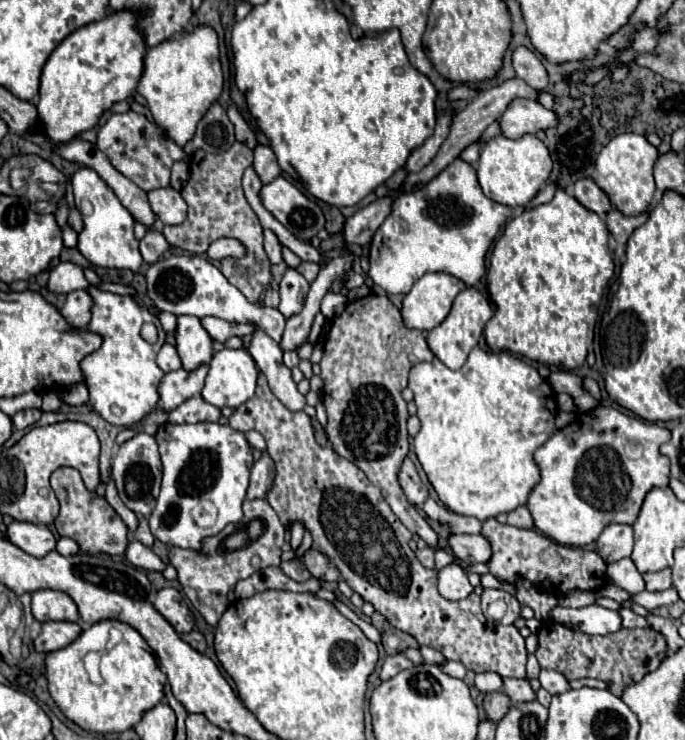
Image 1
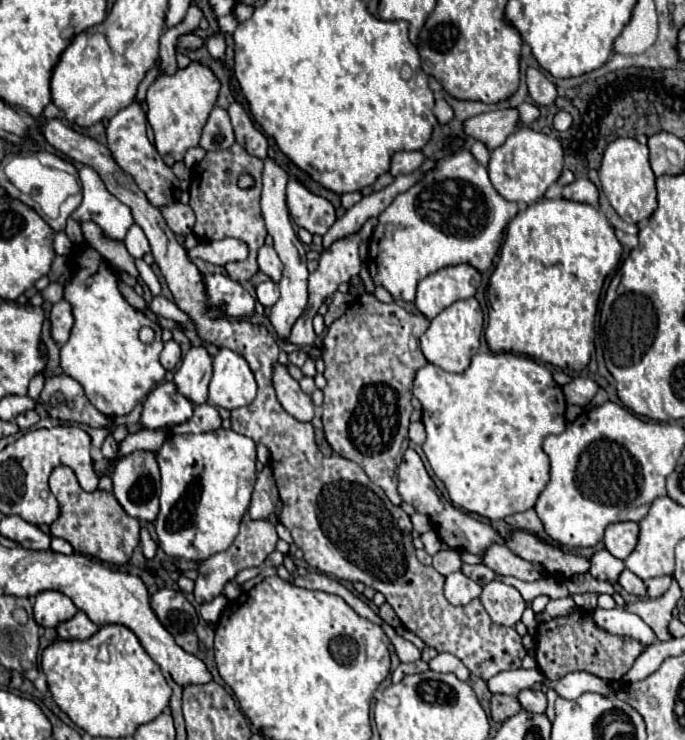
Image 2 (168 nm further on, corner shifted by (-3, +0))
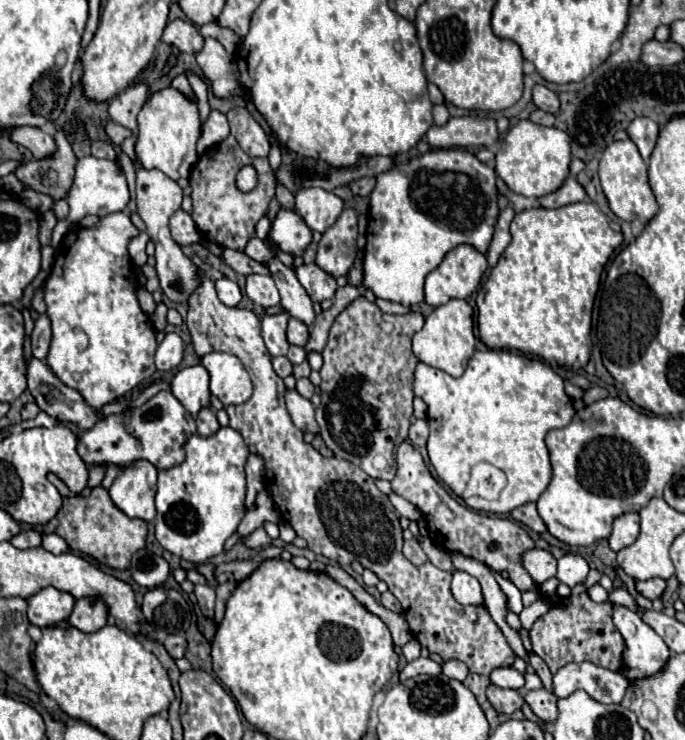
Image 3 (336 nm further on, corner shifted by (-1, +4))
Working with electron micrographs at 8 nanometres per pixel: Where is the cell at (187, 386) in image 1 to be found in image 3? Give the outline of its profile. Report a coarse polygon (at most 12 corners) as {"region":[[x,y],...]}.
{"region":[[170,391],[84,431],[88,465],[184,461],[192,415]]}

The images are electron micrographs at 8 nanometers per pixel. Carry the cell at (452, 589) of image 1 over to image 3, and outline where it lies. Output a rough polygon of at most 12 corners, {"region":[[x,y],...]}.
{"region":[[456,571],[452,595],[462,605],[482,605],[480,583]]}

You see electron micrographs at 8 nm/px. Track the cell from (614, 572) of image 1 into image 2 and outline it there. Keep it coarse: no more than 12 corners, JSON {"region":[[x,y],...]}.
{"region":[[622,571],[618,583],[628,593],[646,597],[646,587],[640,577]]}

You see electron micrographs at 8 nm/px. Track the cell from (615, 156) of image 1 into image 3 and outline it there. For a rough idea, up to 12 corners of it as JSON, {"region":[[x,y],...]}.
{"region":[[612,141],[598,177],[610,209],[648,223],[658,205],[638,147]]}

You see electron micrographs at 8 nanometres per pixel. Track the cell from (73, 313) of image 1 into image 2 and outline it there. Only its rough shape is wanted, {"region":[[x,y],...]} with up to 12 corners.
{"region":[[52,305],[50,335],[62,347],[72,329],[72,307]]}

